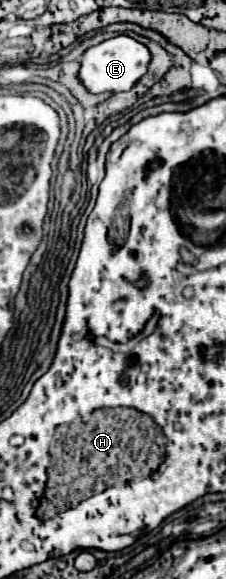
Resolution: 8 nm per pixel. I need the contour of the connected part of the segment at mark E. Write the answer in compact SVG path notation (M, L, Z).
M116 35L84 51L84 55L80 57L78 79L82 81L86 91L94 95L122 93L122 91L130 91L146 75L150 61L152 61L152 53L144 43L136 41L130 35Z

